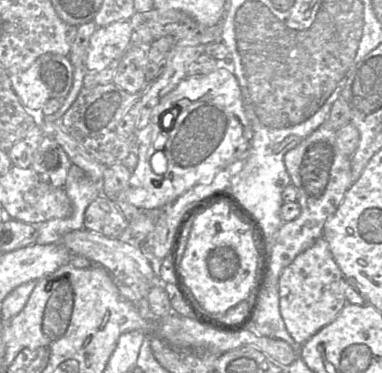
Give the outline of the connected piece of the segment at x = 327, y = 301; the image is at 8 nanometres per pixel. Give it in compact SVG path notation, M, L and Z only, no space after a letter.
M323 237L299 254L282 271L278 281L280 314L296 343L303 345L320 329L330 324L347 304L343 279L344 276Z

